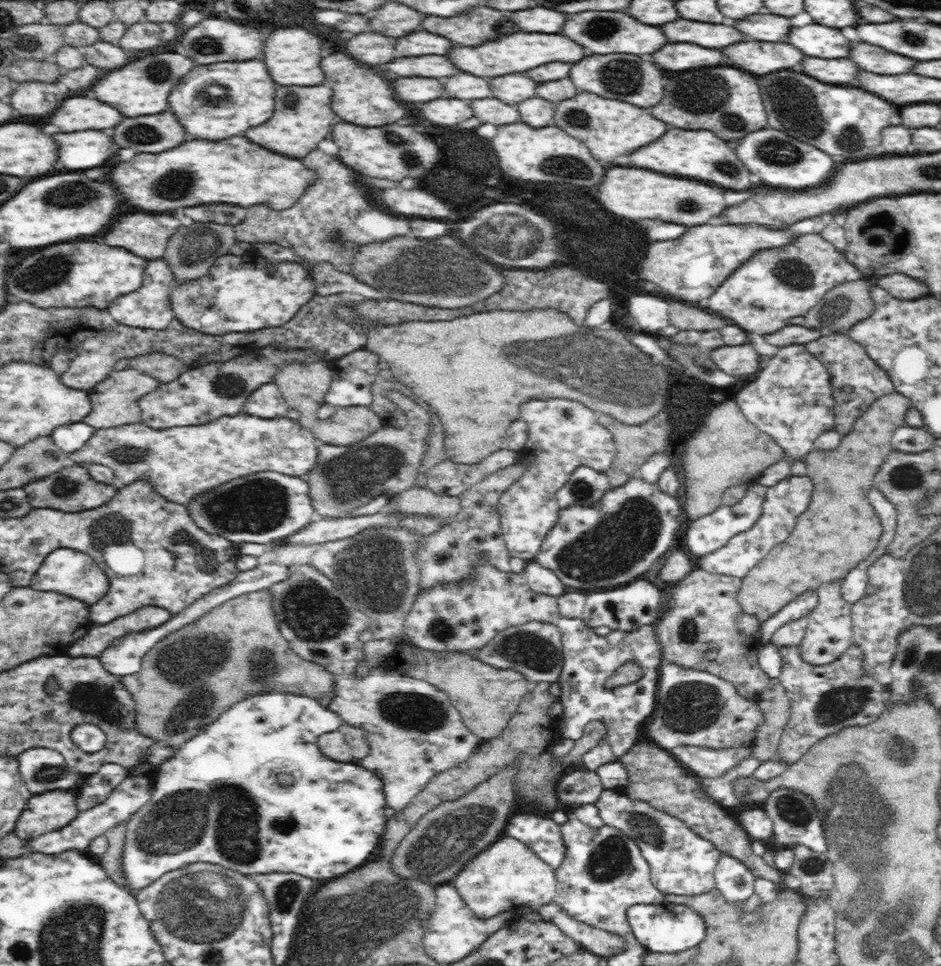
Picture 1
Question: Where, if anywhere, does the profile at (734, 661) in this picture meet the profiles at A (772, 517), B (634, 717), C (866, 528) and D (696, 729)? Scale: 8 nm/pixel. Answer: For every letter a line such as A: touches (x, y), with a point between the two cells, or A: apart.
A: touches (721, 574)
B: touches (658, 644)
C: touches (736, 597)
D: touches (711, 674)

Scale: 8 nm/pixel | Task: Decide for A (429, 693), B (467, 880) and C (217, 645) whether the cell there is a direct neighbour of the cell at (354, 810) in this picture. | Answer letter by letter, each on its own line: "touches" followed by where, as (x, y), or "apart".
A: touches (379, 778)
B: apart
C: touches (246, 699)

